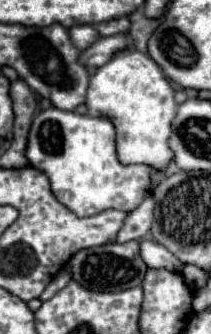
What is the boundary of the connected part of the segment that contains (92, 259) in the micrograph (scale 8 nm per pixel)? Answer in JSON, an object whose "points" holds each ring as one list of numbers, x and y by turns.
{"points":[[128,241,128,243,108,243,108,245,78,251,68,261,68,269,72,273,72,279,82,287,88,287,90,291,98,291,98,285,100,291,124,291,124,289,138,287,148,267,140,257,138,241]]}

